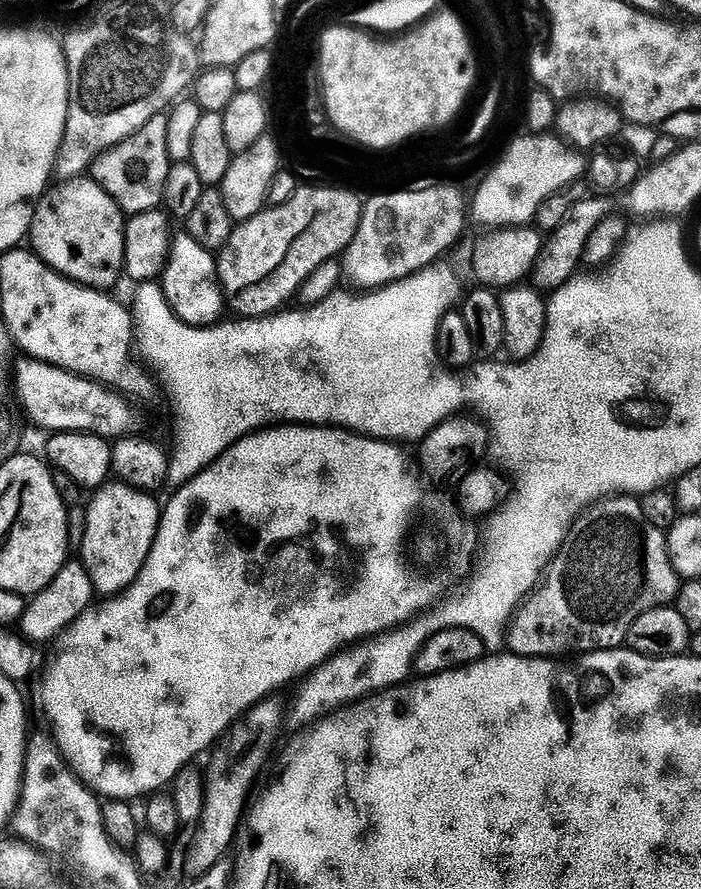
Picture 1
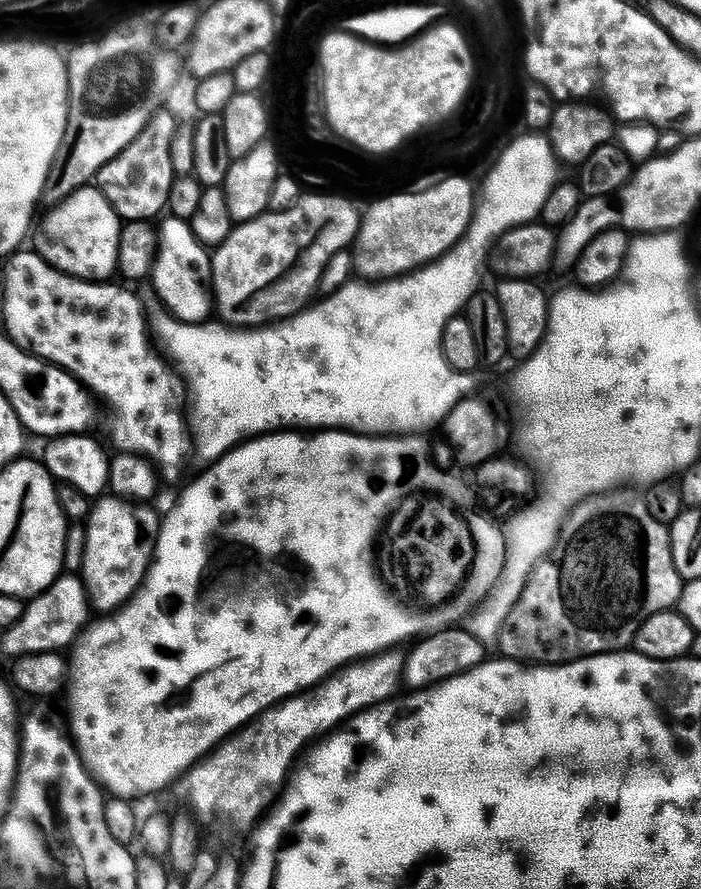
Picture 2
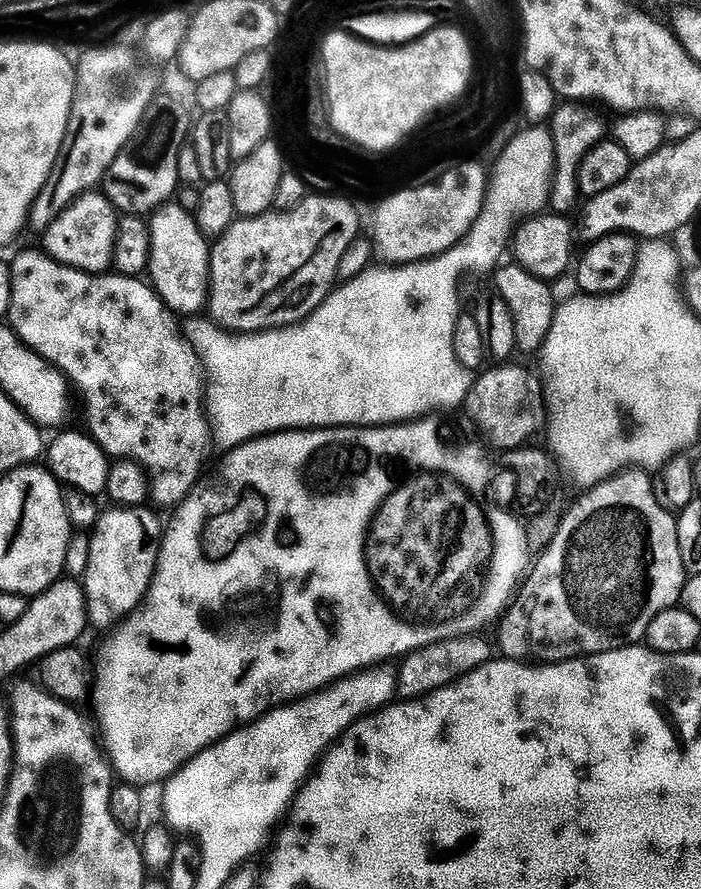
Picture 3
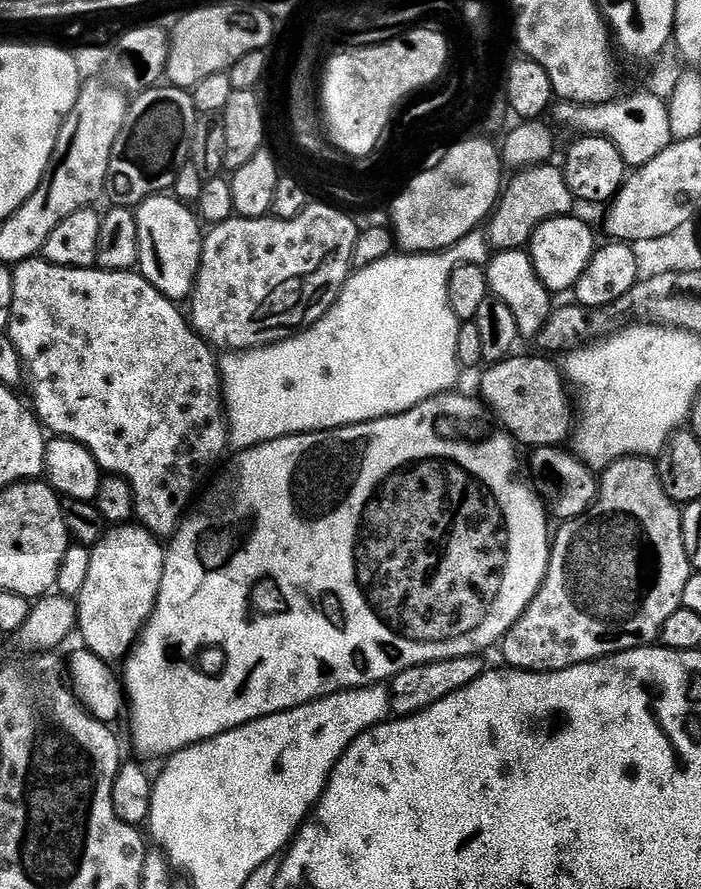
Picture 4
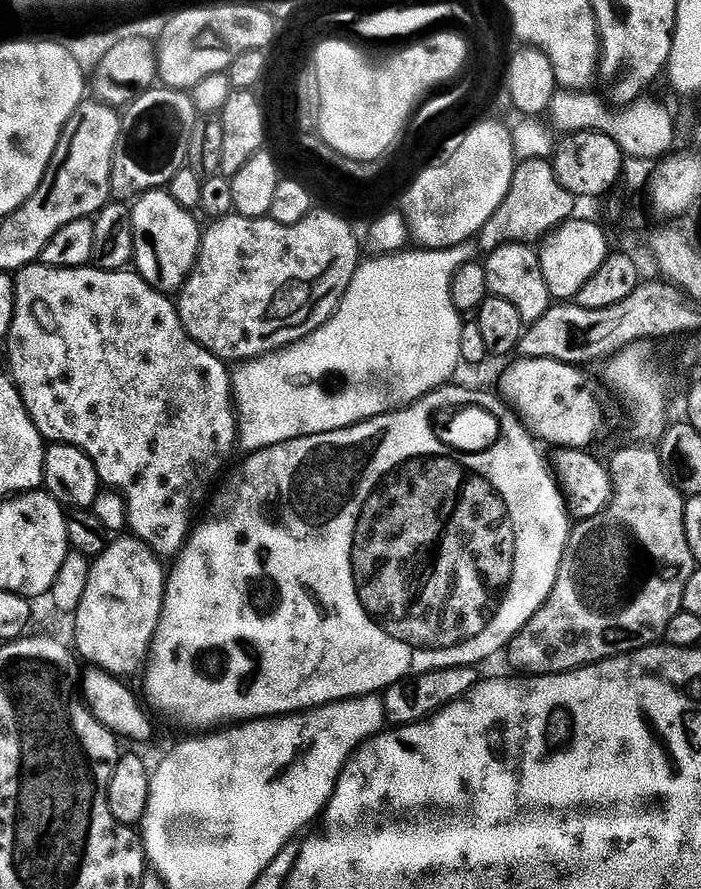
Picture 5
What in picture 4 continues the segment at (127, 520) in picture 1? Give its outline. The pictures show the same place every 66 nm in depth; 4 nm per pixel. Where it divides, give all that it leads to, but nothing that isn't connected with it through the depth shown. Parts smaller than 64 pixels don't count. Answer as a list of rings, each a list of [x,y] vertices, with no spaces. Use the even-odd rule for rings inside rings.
[[[125,522],[117,523],[115,526],[109,527],[105,531],[104,536],[96,544],[91,545],[90,548],[90,570],[86,574],[86,586],[82,586],[78,597],[78,636],[81,636],[83,647],[92,651],[98,656],[98,658],[107,662],[123,661],[127,657],[128,653],[132,650],[132,645],[135,644],[137,636],[140,631],[144,629],[144,624],[148,621],[150,614],[154,606],[156,605],[156,598],[158,596],[158,590],[160,589],[160,583],[162,582],[162,570],[164,569],[164,553],[165,549],[160,548],[161,541],[152,532],[147,532],[144,528],[141,528],[139,523]]]

